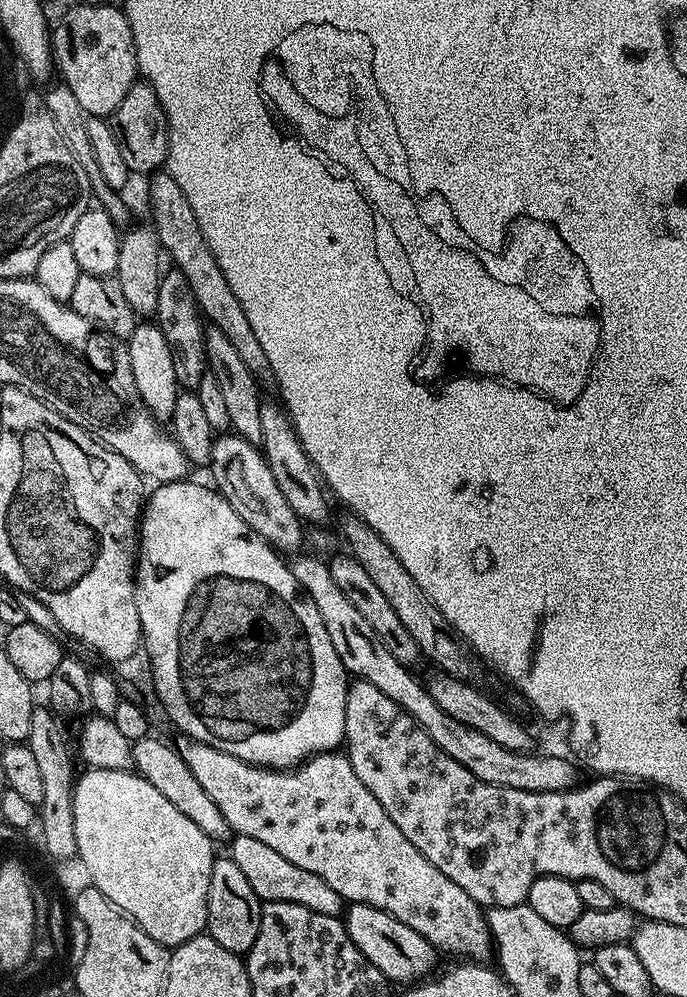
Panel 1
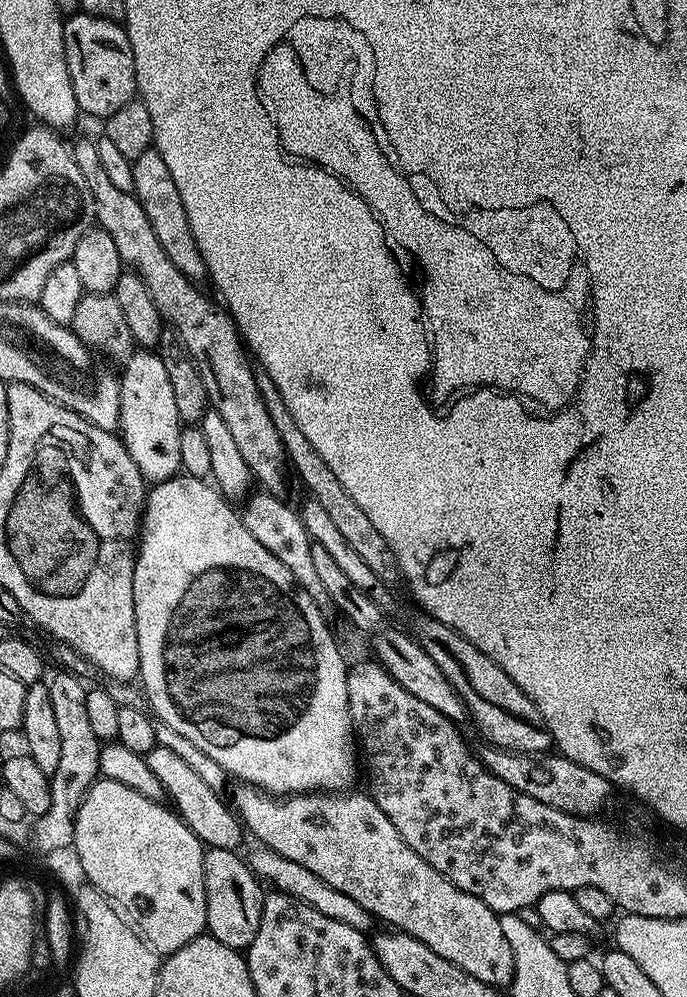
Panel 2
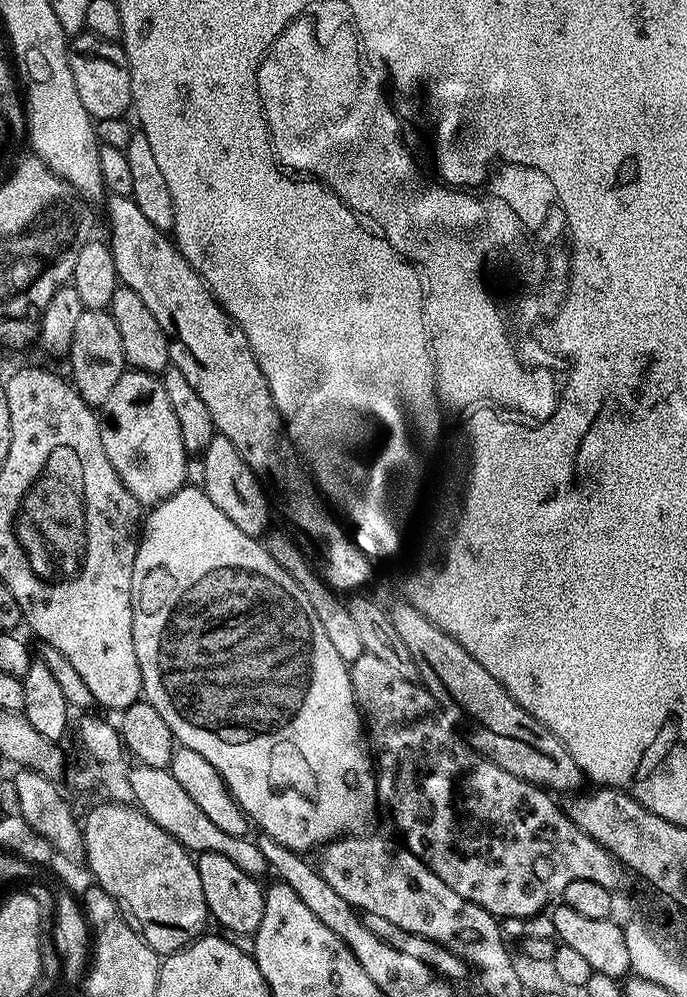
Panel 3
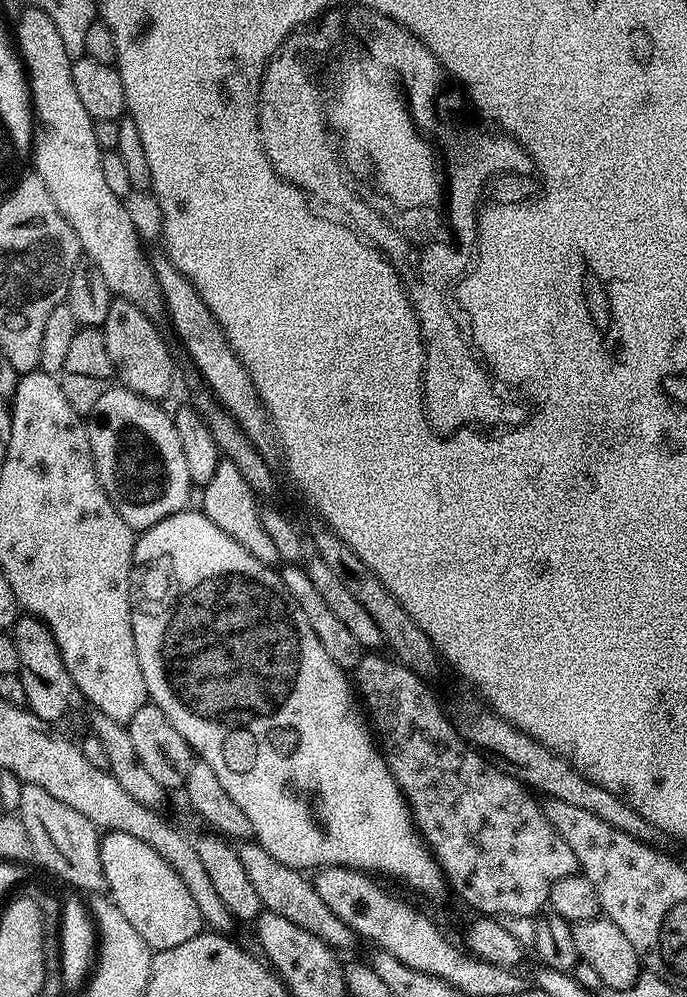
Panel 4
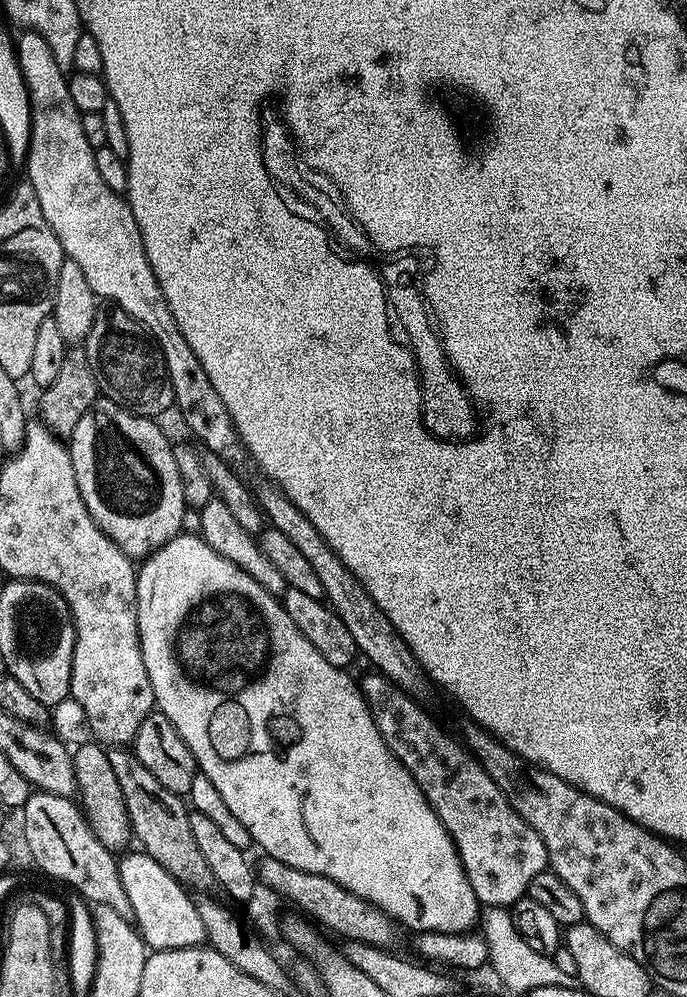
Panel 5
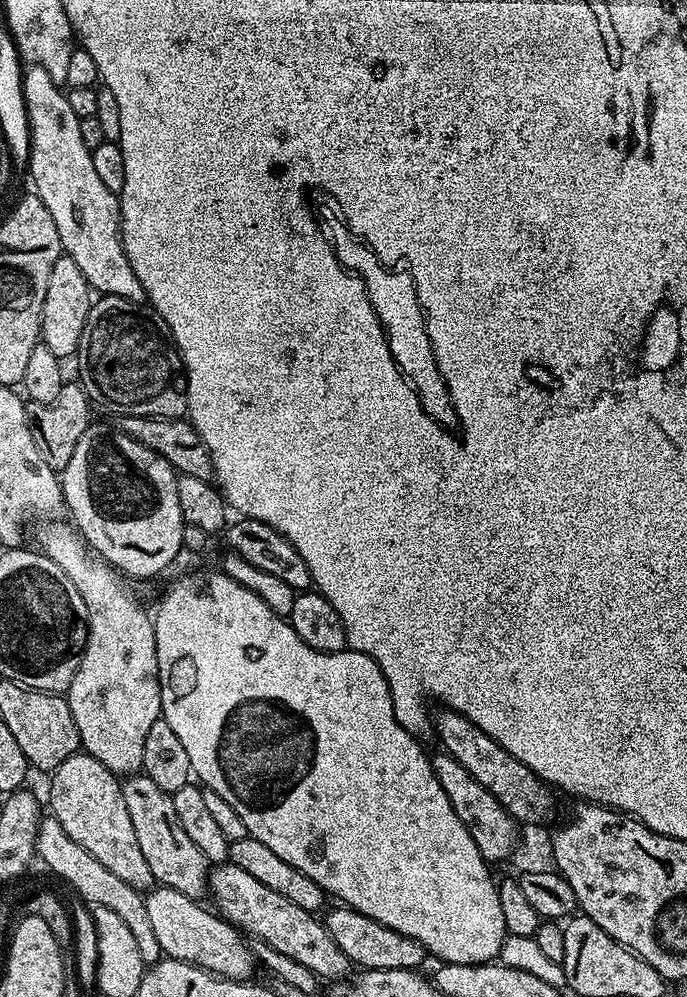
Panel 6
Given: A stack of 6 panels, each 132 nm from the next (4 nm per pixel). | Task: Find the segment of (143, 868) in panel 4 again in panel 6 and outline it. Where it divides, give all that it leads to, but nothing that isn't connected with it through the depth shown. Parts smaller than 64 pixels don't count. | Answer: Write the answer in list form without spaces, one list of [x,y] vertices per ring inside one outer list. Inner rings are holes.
[[[156,886],[147,893],[146,910],[150,914],[150,923],[154,926],[161,953],[167,959],[193,964],[215,976],[251,981],[252,971],[258,968],[258,961],[252,955],[249,941],[223,916],[212,910],[207,912],[203,906],[201,901],[192,900],[186,894],[170,888]]]

